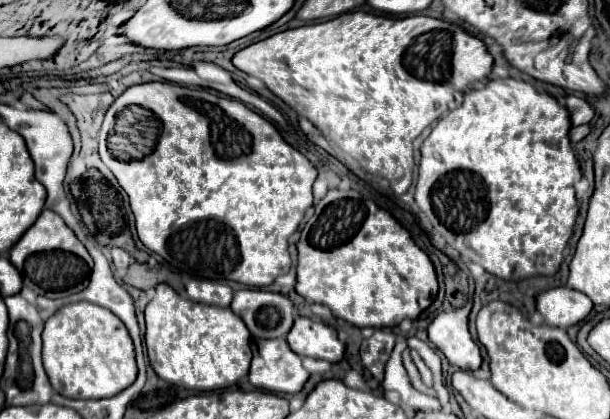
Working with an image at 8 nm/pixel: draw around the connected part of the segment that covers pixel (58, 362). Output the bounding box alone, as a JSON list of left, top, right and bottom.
[43,302,137,398]

